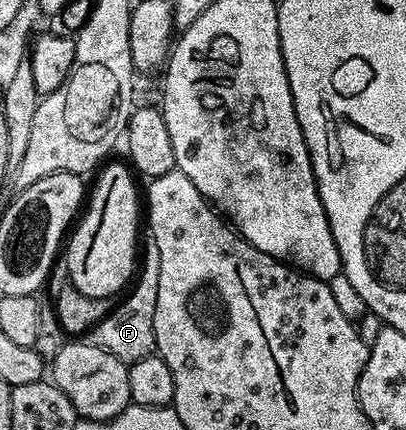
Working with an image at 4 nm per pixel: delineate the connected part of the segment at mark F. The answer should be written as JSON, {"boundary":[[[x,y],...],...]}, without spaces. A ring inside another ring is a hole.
{"boundary":[[[151,237],[145,238],[139,244],[136,252],[134,282],[127,288],[123,298],[119,300],[121,303],[117,302],[108,312],[108,316],[88,332],[87,342],[118,357],[118,361],[129,365],[142,361],[142,357],[153,354],[156,351],[154,309],[158,305],[158,273],[161,269],[162,260],[158,257],[158,245],[154,245]]]}

